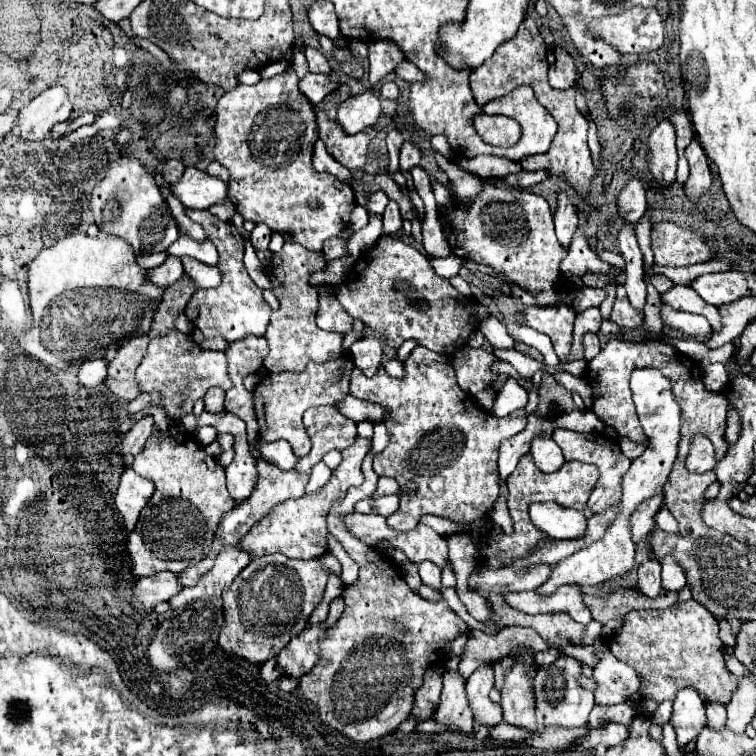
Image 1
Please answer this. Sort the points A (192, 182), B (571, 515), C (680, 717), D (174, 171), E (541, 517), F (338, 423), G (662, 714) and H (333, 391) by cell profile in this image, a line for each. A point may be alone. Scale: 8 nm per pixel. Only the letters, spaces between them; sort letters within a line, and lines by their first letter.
A
B E
C
D
F
G
H

